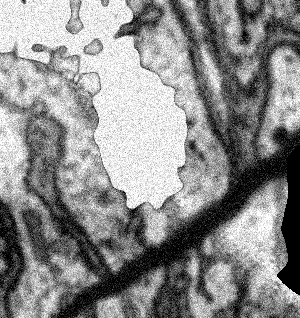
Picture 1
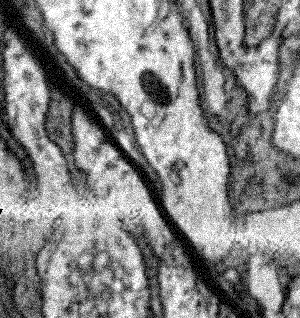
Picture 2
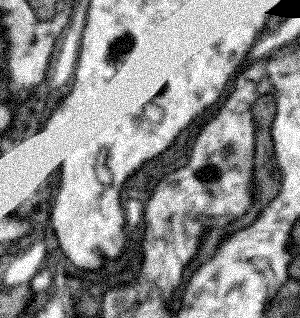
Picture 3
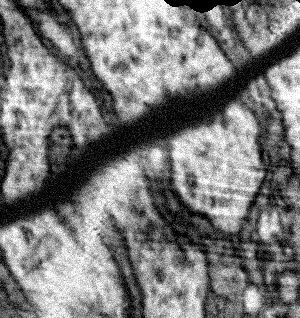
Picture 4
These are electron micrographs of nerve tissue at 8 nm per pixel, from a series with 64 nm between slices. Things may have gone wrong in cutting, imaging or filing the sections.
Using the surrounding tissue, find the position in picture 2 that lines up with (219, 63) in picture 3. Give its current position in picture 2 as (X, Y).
(83, 49)

